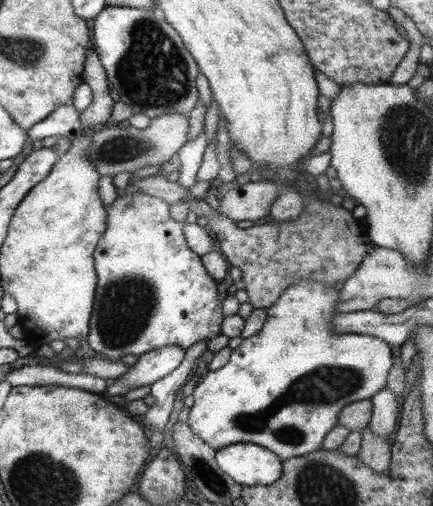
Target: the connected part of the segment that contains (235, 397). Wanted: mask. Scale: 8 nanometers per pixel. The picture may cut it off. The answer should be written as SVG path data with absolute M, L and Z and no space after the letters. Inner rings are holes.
M300 279L292 283L280 295L280 298L266 309L267 319L262 329L256 334L243 339L242 344L233 350L226 365L215 371L206 370L202 373L203 381L199 381L193 390L194 403L189 411L187 425L192 432L200 437L215 451L236 443L252 443L271 450L283 461L314 452L321 448L324 437L334 426L338 425L338 413L347 405L359 400L369 399L380 388L387 384L389 370L393 363L392 348L381 338L364 334L334 333L333 316L337 314L338 287L329 287L314 279Z

